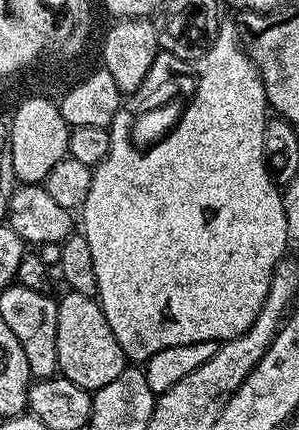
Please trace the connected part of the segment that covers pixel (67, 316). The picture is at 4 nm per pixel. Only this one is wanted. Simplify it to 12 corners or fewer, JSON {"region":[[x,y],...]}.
{"region":[[92,294],[60,295],[60,377],[90,392],[127,367]]}

